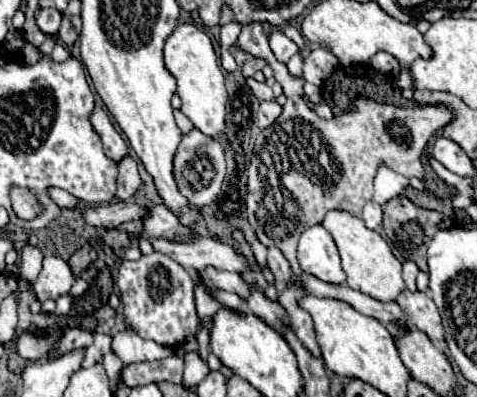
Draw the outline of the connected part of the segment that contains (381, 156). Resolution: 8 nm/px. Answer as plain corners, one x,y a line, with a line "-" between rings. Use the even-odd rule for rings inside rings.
252,21
252,25
244,25
236,45
238,45
238,47
242,47
246,53
250,53
250,55
254,55
254,57
264,59
264,61
266,61
266,65
270,65
270,67
272,67
274,77
276,77
276,81
282,85
284,95
286,95
286,99
288,99
288,101
286,101
286,105
284,105
282,115
274,121
274,125
272,125
272,127
264,129
264,131
258,135
258,139
256,139
256,147
254,147
254,155
256,155
256,159
252,159
252,165
250,165
250,169
248,169
248,199
246,199
246,205
248,205
248,221
250,221
250,225
254,227
256,237
258,237
258,239
260,239
266,247
278,247
278,249
286,255
286,259
290,261
292,271
294,271
296,275
300,275
302,271
300,271
300,265
298,265
298,261
296,261
296,245
298,245
298,239
300,239
302,231
304,231
304,229
308,229
308,227
312,227
312,225
316,225
316,223
322,223
324,215
326,215
330,209
344,209
344,211
350,211
352,215
360,217
360,215
362,215
362,207
364,207
364,203
372,199
372,181
374,181
374,175
376,175
376,169
378,169
378,165
380,165
380,163
386,163
392,171
396,171
396,173
400,173
400,175
404,175
404,177
422,177
422,175
424,175
424,167
422,167
420,157
422,157
422,151
424,151
424,147
426,147
428,139
430,139
430,137
432,137
432,135
434,135
440,127
448,125
448,123
452,121
452,117
454,117
454,115
452,115
452,111
450,111
448,107
444,107
444,105
394,107
394,105
380,105
380,103
370,101
370,99
356,99
356,101
354,101
354,111
350,111
350,113
342,113
340,117
334,117
332,121
324,121
324,119
320,119
320,117
314,113
314,109
308,105
308,101
304,101
304,99
302,99
302,93
304,93
304,91
302,91
302,83
300,83
300,87
298,87
298,89
288,87
288,77
294,77
294,75
290,75
290,71
288,71
286,63
280,63
280,61
274,57
274,53
270,51
270,47
268,47
268,35
264,33
264,25
260,25
260,21
-
390,123
400,123
400,125
404,125
404,127
408,129
410,139
408,139
408,141
400,141
400,139
392,137
392,135
390,135
390,129
388,129
388,125
390,125

